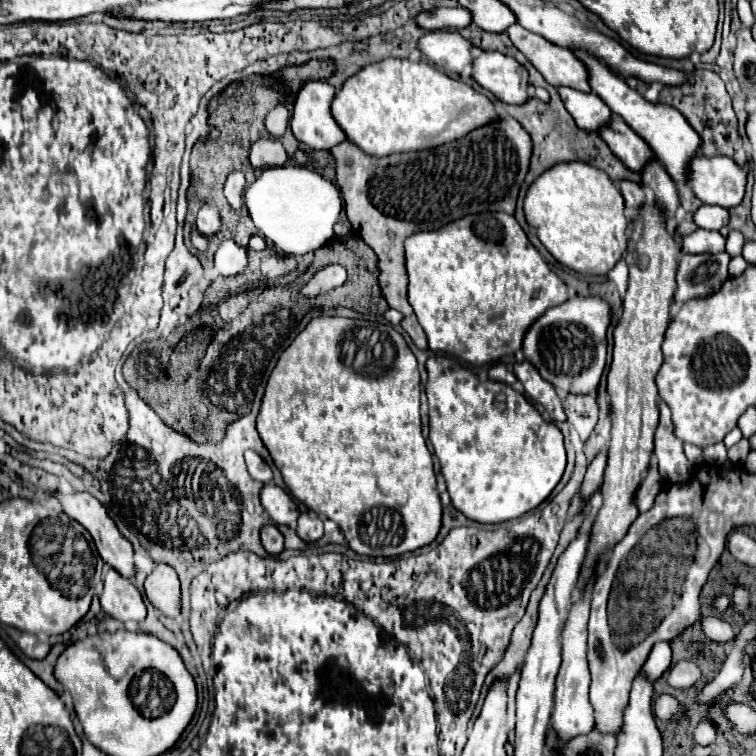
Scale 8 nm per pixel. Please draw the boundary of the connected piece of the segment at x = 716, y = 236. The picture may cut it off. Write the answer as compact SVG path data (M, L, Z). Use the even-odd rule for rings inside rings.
M696 230L682 238L682 252L702 254L702 252L722 252L726 238L714 230Z

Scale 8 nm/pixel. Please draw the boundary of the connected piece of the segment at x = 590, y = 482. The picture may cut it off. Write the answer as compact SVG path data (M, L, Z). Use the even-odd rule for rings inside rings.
M600 452L594 462L588 466L588 472L584 476L584 482L582 482L582 488L580 488L580 500L584 504L588 504L590 496L598 490L598 486L602 484L602 478L604 478L604 468L606 468L606 452Z

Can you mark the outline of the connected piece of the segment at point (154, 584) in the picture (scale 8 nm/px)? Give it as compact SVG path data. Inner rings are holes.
M158 564L144 582L144 590L154 608L164 612L168 618L180 614L180 580L172 566Z

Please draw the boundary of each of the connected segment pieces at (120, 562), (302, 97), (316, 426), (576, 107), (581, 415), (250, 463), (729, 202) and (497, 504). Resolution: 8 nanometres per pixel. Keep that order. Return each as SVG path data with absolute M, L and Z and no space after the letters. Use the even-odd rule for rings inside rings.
M52 492L52 496L62 504L62 510L74 518L76 522L80 522L92 536L98 554L102 556L102 560L106 564L110 564L116 572L120 572L124 578L132 578L134 576L134 560L132 560L132 544L118 532L114 520L108 516L106 506L100 504L92 494L88 492Z
M322 80L308 82L300 90L300 94L296 96L294 112L292 112L292 120L290 120L290 128L292 128L294 136L302 144L306 144L308 148L312 148L312 150L330 150L332 146L348 140L346 134L340 130L338 122L330 114L330 106L332 106L334 96L336 96L336 88L332 84L328 84L328 82L322 82Z
M324 316L324 318L312 318L308 326L292 340L292 344L282 352L278 358L270 380L266 384L266 392L262 398L262 406L256 420L258 434L268 448L276 468L280 470L288 490L292 496L306 504L316 514L324 514L326 518L334 520L352 550L356 550L362 556L400 556L404 552L412 552L416 548L422 548L438 536L440 524L442 524L442 504L436 490L436 476L432 470L432 458L426 448L424 436L420 432L420 374L416 366L416 356L408 348L404 336L394 330L394 326L386 320L372 322L372 320L352 320L352 318L338 318L338 316Z
M564 86L564 88L558 88L558 94L564 100L568 112L574 116L576 124L588 132L590 130L598 132L598 128L604 126L608 122L608 118L612 116L608 106L594 92L584 94L580 90L572 90L572 88Z
M596 392L586 394L586 396L568 396L564 410L568 416L568 424L572 424L576 428L576 432L580 434L580 440L586 442L598 422Z
M246 450L244 460L246 460L248 474L250 474L256 482L268 484L268 482L272 480L272 470L270 470L270 466L268 466L268 464L266 464L254 450Z
M698 156L690 164L690 186L704 204L716 204L722 208L738 206L746 192L746 178L748 178L748 166L746 164L738 166L728 156L716 156L712 160Z
M432 356L432 358L428 358L426 370L428 370L426 396L428 396L428 406L430 406L430 414L428 414L430 416L430 442L434 446L436 456L440 458L440 464L442 464L440 474L446 480L446 488L448 488L448 494L452 498L452 506L456 510L460 510L470 520L476 520L476 522L482 522L482 524L498 524L498 522L506 522L506 520L518 518L518 516L534 510L540 502L544 502L550 496L550 492L556 488L556 484L560 482L560 478L564 474L564 468L566 468L564 438L562 438L562 432L558 430L558 426L554 422L546 422L536 412L536 408L526 400L526 396L516 392L516 390L512 390L508 384L500 384L500 382L494 382L494 380L484 380L482 382L482 380L478 380L476 374L472 374L470 370L466 370L464 366L460 366L458 362L450 360L446 356Z

